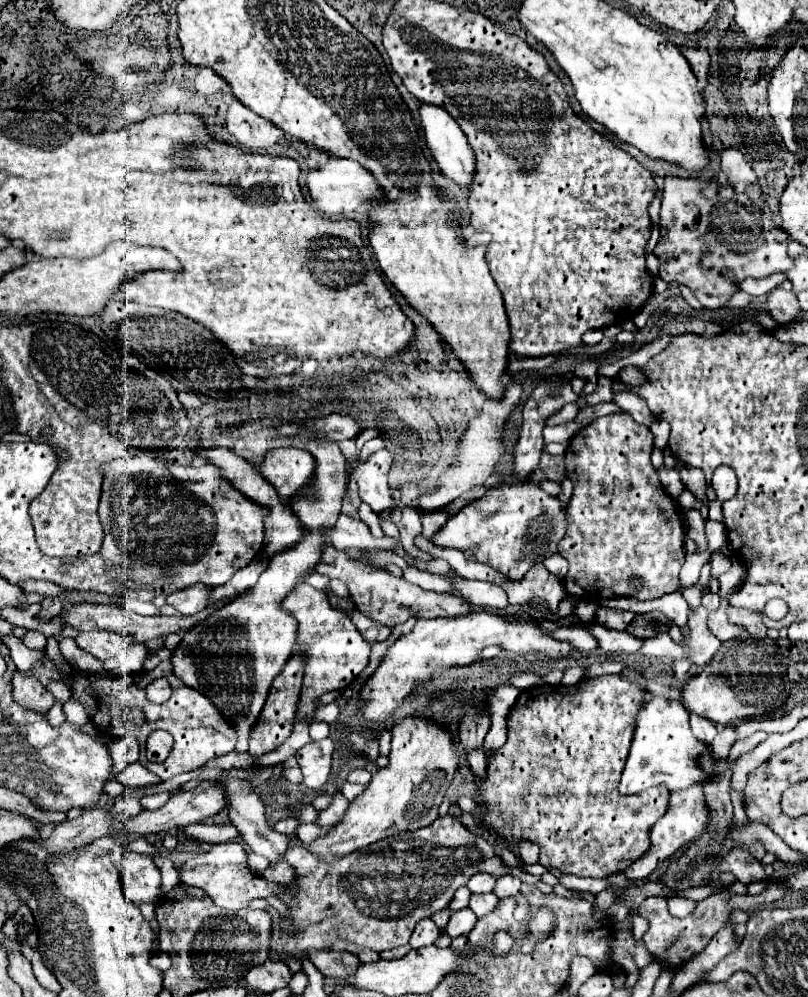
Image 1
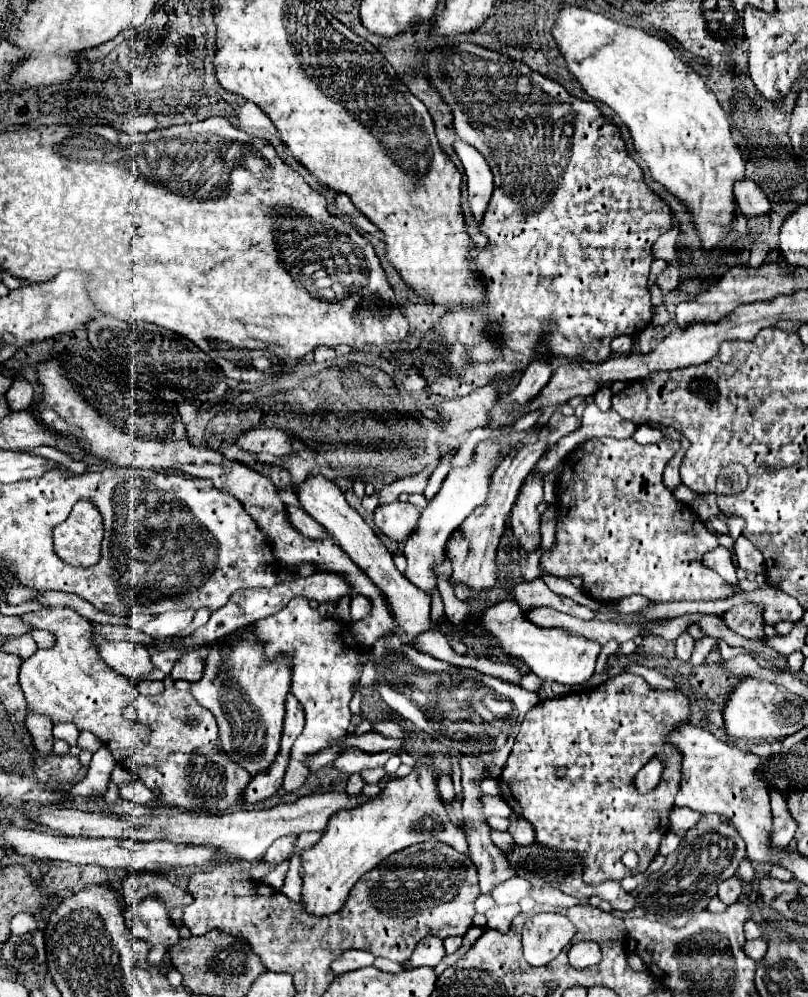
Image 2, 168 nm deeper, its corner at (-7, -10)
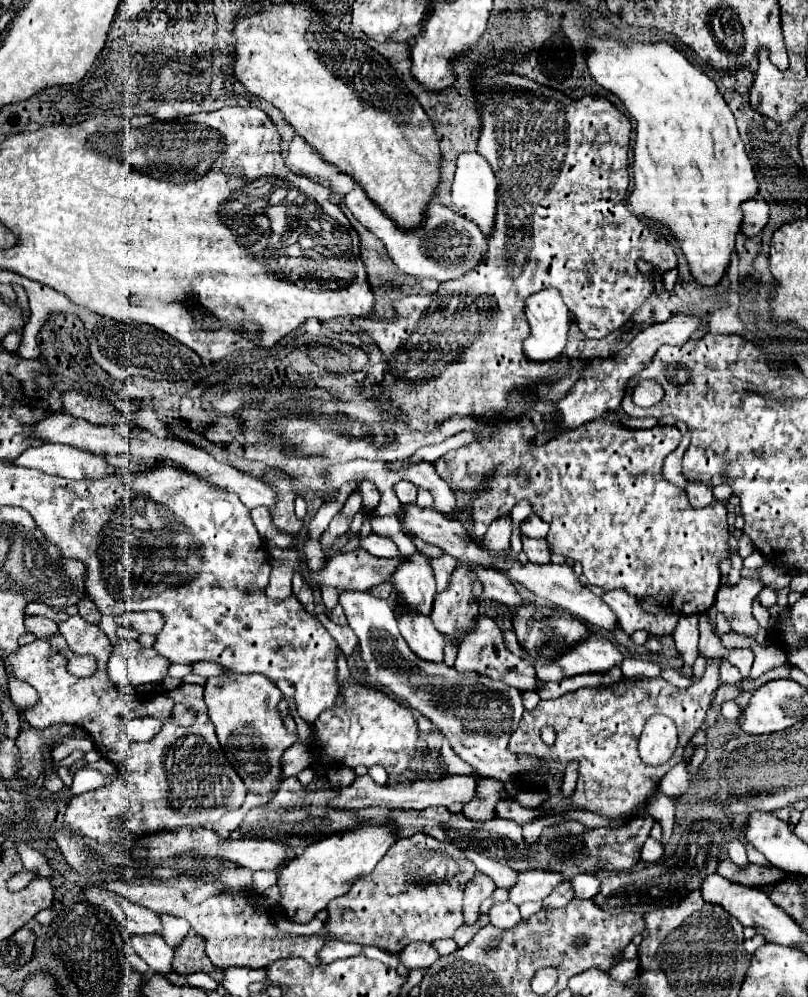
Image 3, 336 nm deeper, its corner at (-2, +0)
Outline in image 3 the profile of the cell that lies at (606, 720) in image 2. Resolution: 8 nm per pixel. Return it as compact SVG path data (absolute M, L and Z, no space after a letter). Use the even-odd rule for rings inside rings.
M709 659L707 669L699 681L691 687L679 689L669 685L663 677L643 677L639 681L619 681L613 687L585 687L573 693L565 693L559 699L539 701L539 705L531 711L525 711L519 727L513 731L509 741L509 751L517 755L533 755L547 769L535 769L529 777L519 779L519 787L527 791L547 791L549 799L541 803L543 809L563 809L563 807L583 807L587 811L605 815L613 821L629 815L629 819L639 815L639 809L645 809L649 803L649 795L653 795L659 787L663 775L683 759L685 745L689 737L703 725L705 713L711 707L715 691L719 687L719 659ZM653 715L667 715L677 723L679 745L675 755L667 765L647 767L639 759L637 743L643 731L643 725ZM551 725L555 729L555 745L547 747L541 741L541 729ZM553 761L559 761L561 771L553 769ZM577 761L579 779L571 797L561 797L561 775L565 767Z

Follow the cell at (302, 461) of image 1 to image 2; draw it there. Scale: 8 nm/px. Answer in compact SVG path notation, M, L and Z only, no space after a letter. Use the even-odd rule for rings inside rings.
M308 477L304 483L298 487L298 499L304 507L304 511L316 519L328 533L330 537L342 547L344 553L362 569L364 575L370 577L370 581L380 587L394 619L398 621L400 629L404 631L408 643L414 643L414 639L420 633L430 631L430 597L414 587L398 569L394 567L392 553L382 545L382 541L376 537L376 533L364 523L364 519L346 503L342 491L334 481L328 481L324 477Z

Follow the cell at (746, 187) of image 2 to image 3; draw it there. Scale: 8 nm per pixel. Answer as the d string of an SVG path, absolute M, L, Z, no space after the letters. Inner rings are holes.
M757 193L755 199L751 197L741 207L743 207L743 233L745 233L745 237L759 235L769 221L769 203Z

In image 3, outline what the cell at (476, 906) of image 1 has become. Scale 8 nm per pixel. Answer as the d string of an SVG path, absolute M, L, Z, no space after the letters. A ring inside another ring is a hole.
M503 901L503 903L495 903L489 909L489 919L491 919L491 925L499 929L509 929L521 921L521 915L517 905L513 905L511 901Z

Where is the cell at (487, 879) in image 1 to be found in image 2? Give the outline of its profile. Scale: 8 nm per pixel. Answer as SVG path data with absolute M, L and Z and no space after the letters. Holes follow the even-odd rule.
M512 877L504 883L500 883L494 891L492 891L492 897L498 905L510 905L510 903L518 903L520 899L528 897L532 891L532 885L530 881L522 879L522 877Z

